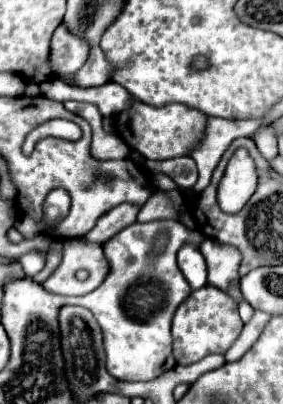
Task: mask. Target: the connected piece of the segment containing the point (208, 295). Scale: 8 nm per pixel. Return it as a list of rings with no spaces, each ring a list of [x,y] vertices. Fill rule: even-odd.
[[[211,285],[193,291],[174,313],[172,337],[174,337],[174,359],[178,365],[192,365],[210,353],[226,353],[242,331],[238,304],[226,293]]]

